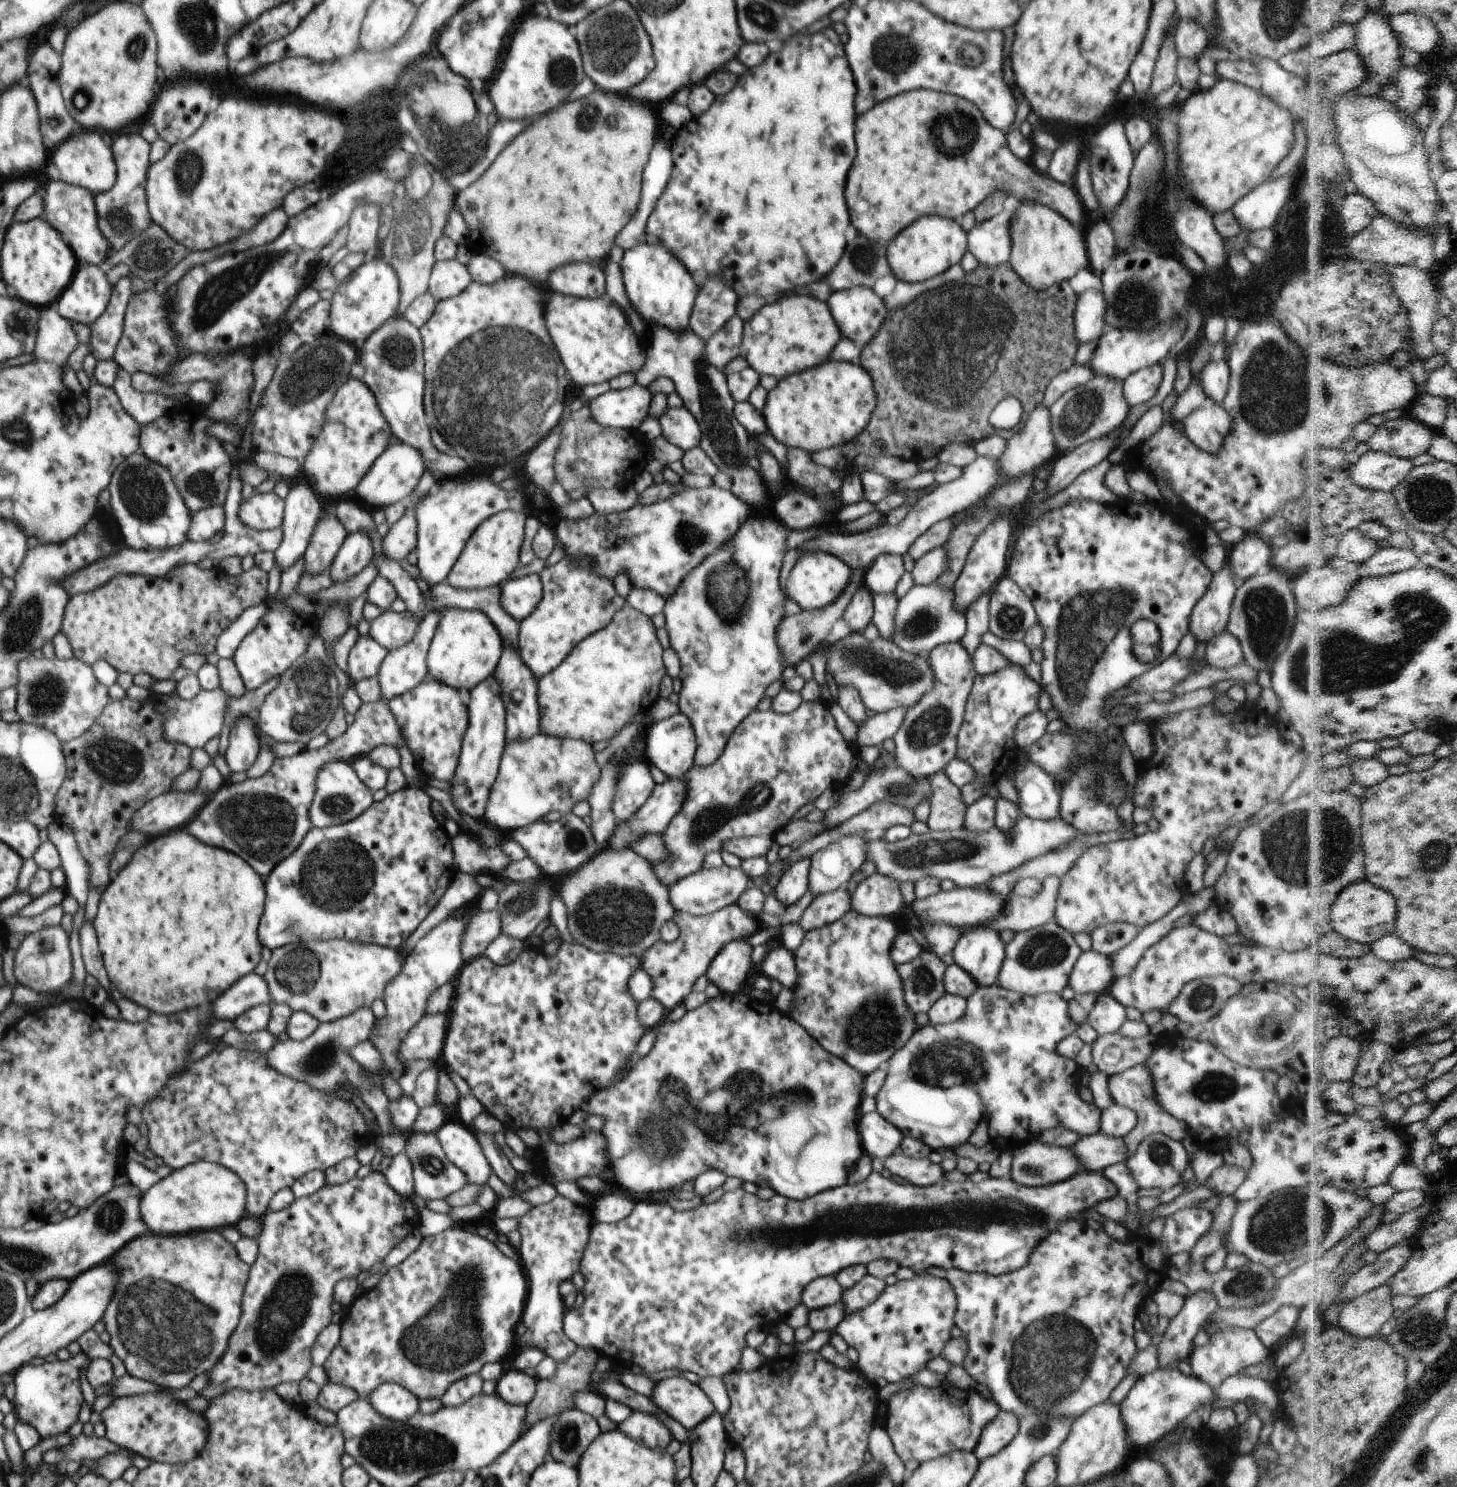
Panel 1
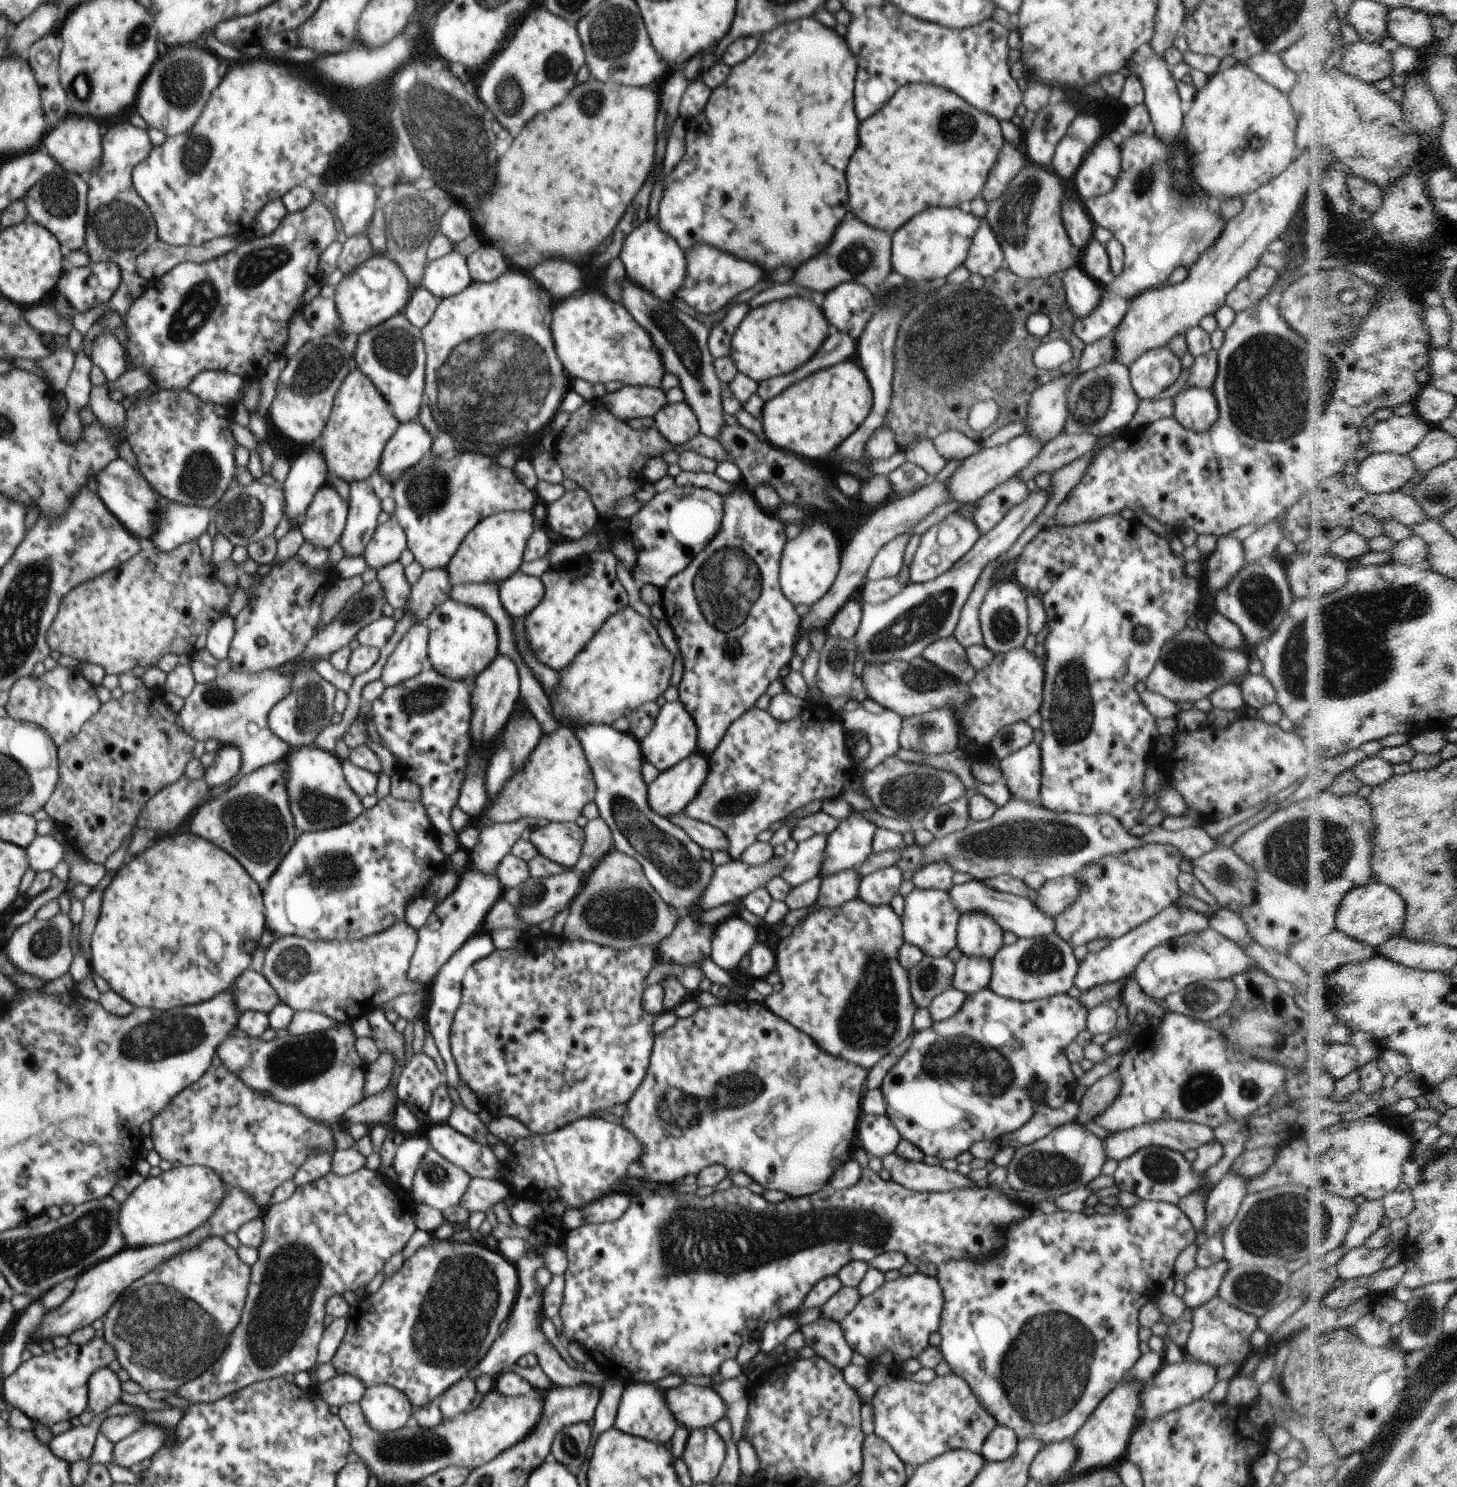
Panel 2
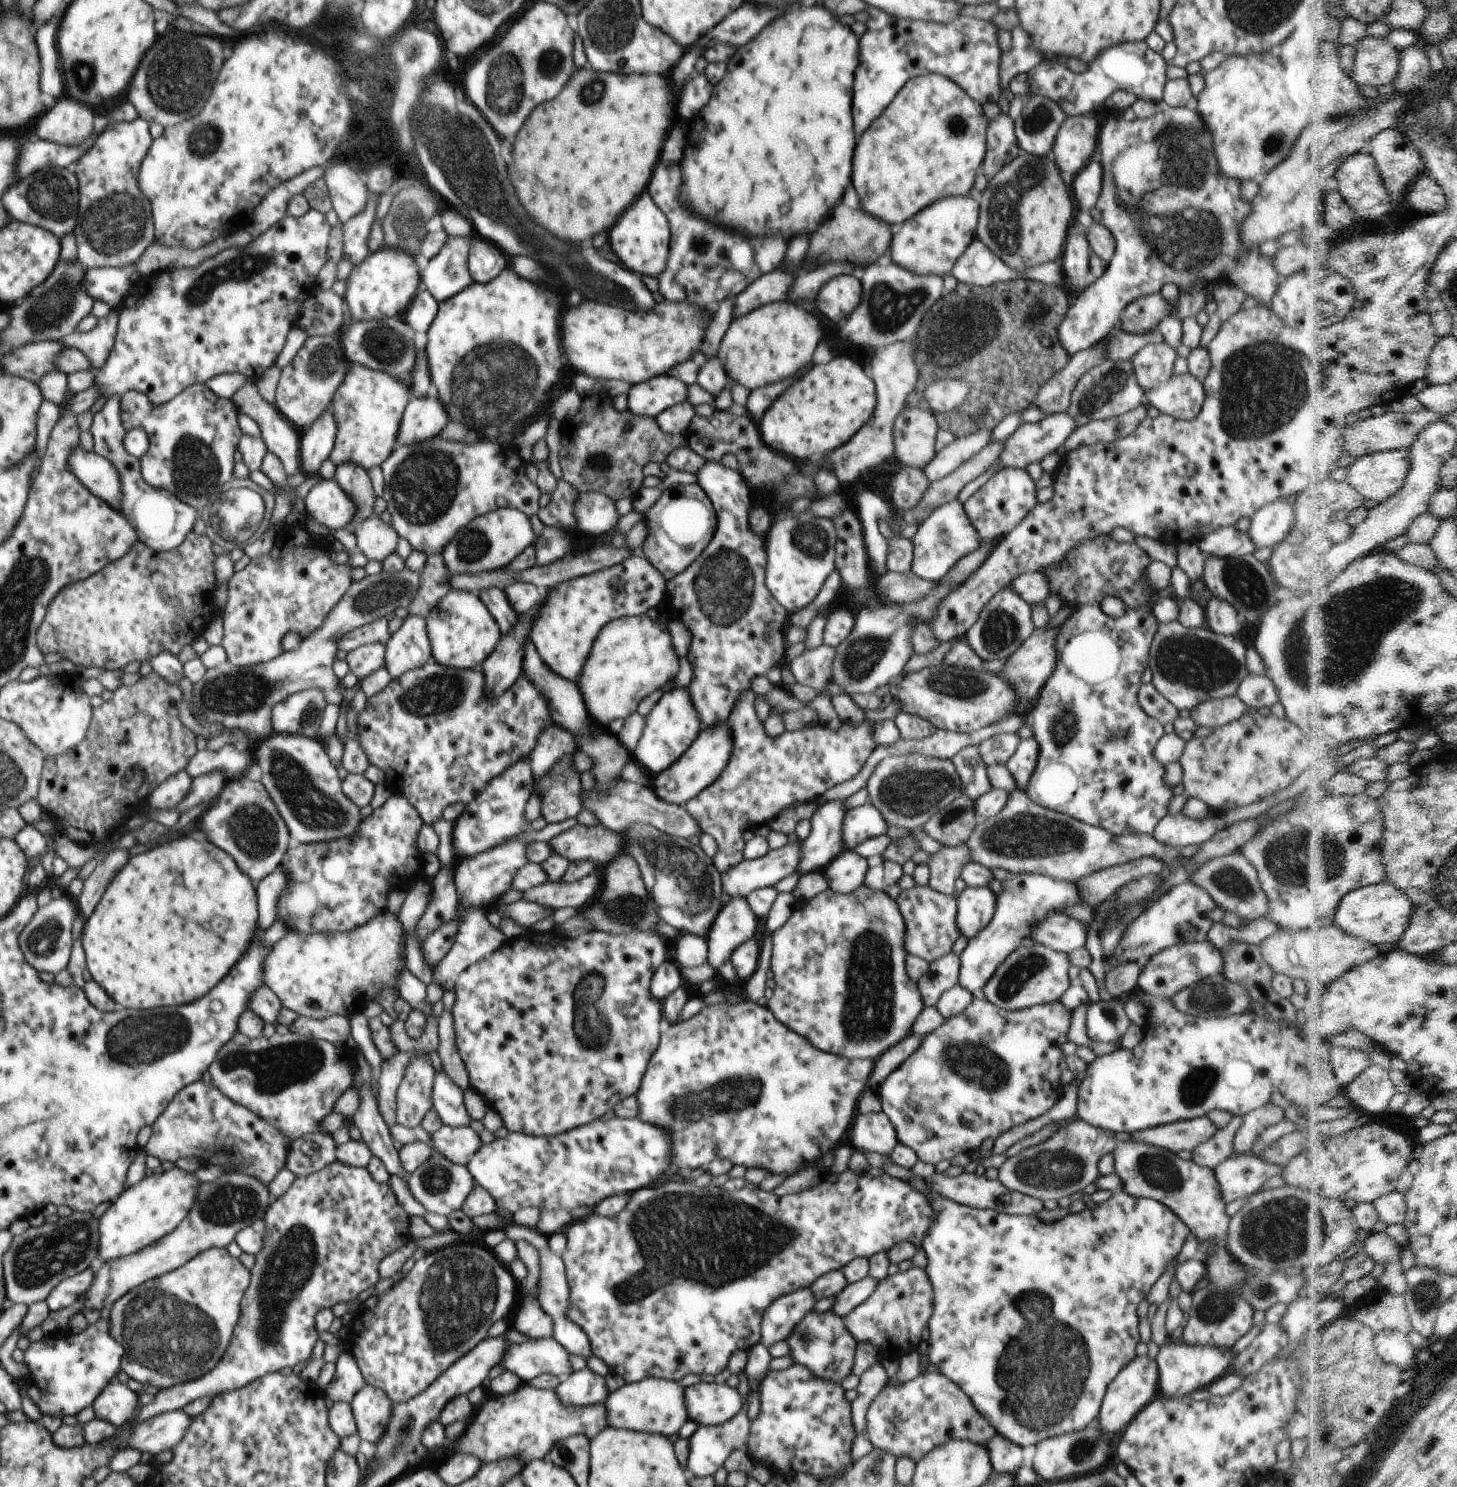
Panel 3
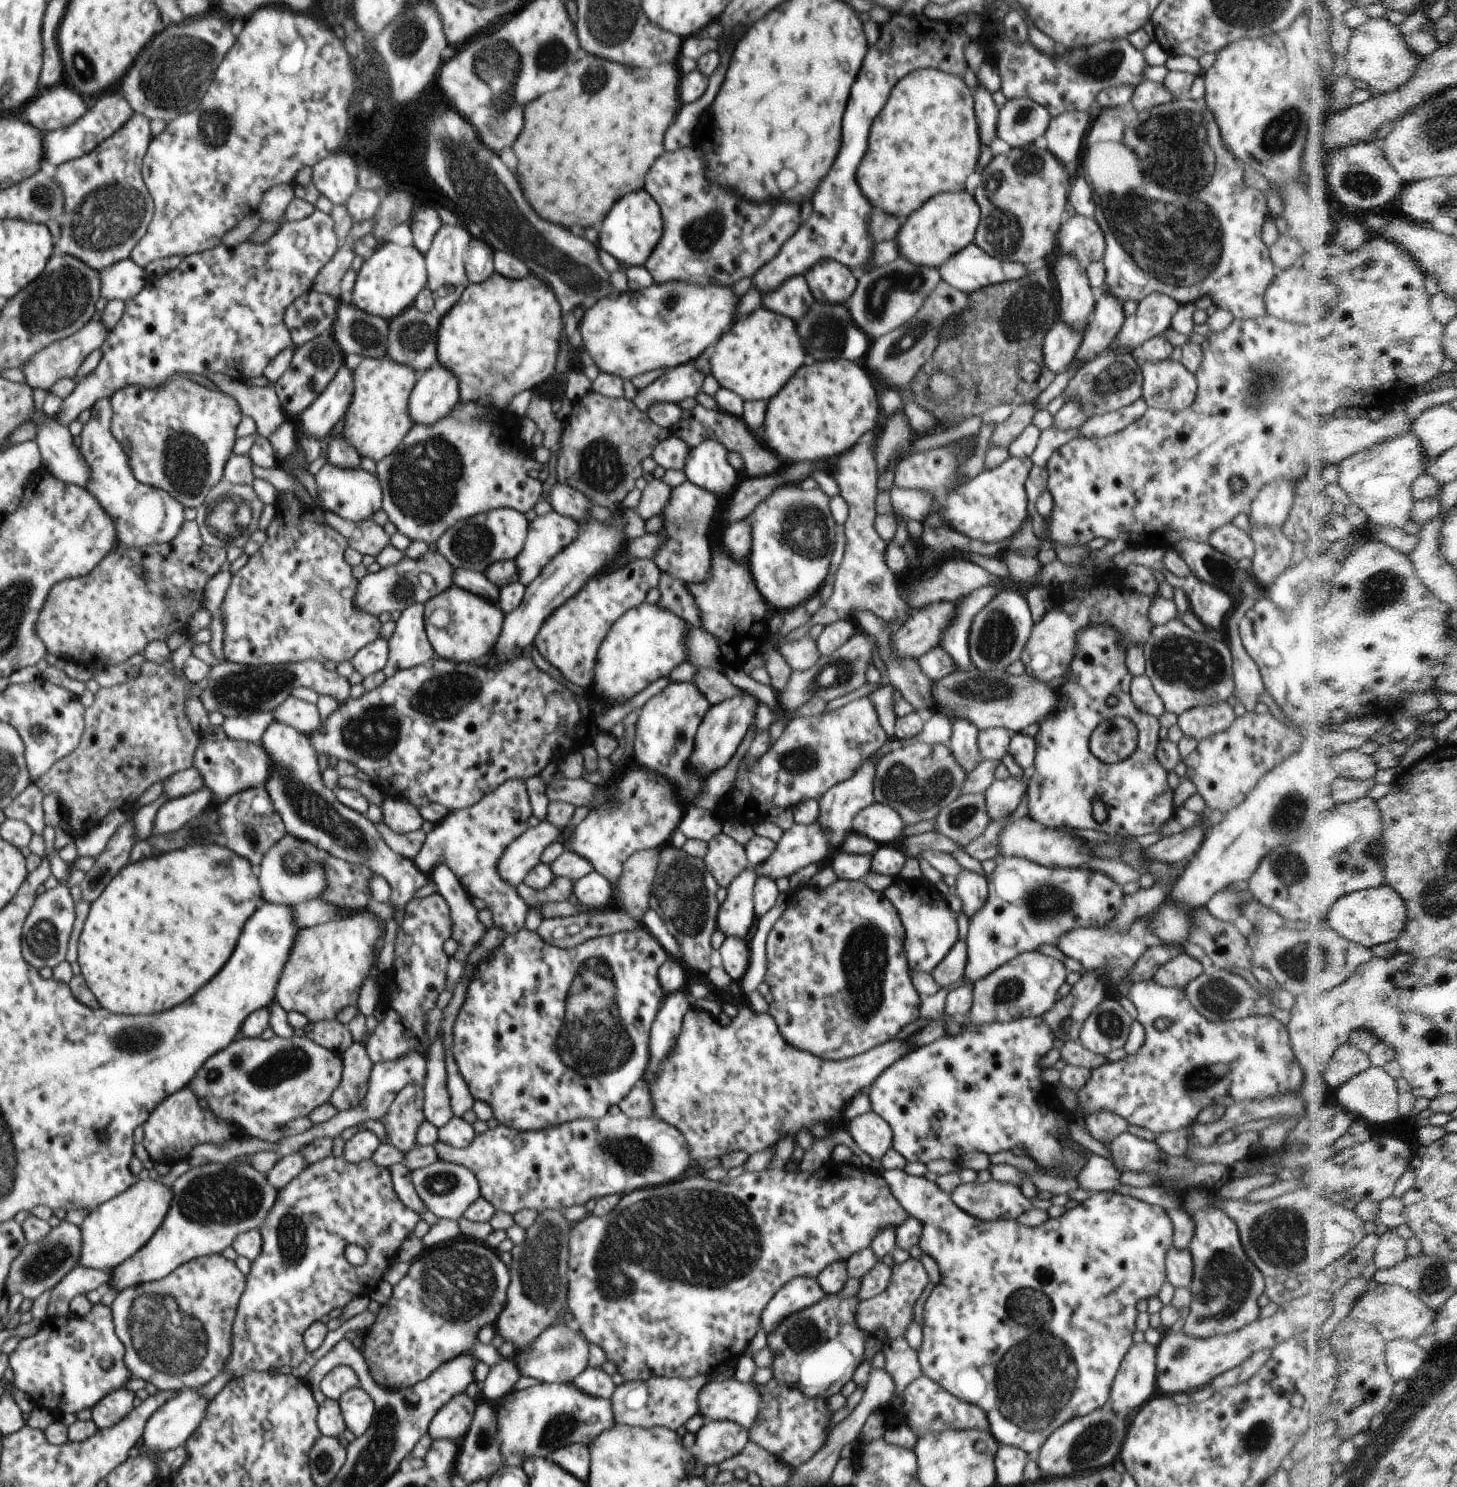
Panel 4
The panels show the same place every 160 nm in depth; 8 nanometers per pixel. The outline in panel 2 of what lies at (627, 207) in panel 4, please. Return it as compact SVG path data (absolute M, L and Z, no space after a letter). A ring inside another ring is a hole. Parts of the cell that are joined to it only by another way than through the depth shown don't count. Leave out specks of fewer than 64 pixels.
M647 218L627 236L619 259L623 262L627 280L631 281L632 285L637 284L667 303L678 299L677 292L683 286L686 276L685 252L669 234L660 230L656 219Z

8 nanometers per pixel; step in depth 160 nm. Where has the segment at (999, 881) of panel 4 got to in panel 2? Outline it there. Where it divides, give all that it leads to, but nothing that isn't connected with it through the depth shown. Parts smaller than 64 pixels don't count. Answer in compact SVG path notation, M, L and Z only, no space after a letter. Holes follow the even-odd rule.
M962 956L955 964L952 988L967 995L974 994L989 986L991 974L991 960Z

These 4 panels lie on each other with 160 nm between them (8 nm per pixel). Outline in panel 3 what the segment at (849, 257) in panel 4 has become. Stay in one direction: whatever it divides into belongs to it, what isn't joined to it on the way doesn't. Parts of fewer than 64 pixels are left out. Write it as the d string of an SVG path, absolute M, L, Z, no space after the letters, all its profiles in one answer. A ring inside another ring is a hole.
M868 5L869 19L865 23L866 31L860 38L860 66L854 80L854 130L856 134L864 132L892 100L898 91L914 77L938 73L952 79L970 98L982 105L985 102L998 103L1003 89L1000 87L1000 56L1003 53L998 47L999 28L992 22L976 17L960 16L949 23L938 24L932 21L913 21L892 17L891 14ZM774 270L757 278L746 287L738 296L733 298L734 307L732 317L740 318L768 302L784 300L786 292L790 290L790 284L794 282L794 276L786 274L784 270Z

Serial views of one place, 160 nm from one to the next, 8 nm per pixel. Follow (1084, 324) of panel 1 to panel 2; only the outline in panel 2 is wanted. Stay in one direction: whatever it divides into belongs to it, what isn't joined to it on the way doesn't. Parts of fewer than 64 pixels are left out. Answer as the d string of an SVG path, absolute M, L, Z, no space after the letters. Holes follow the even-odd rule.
M1079 266L1070 267L1062 274L1062 280L1069 309L1075 317L1086 318L1099 307L1103 297L1102 285Z

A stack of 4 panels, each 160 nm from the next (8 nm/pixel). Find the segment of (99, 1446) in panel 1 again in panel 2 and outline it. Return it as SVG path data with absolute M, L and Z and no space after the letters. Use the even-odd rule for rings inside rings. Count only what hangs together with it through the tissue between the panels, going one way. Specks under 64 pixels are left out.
M117 1402L104 1410L102 1414L93 1415L90 1424L79 1425L54 1437L50 1444L50 1450L69 1464L76 1461L87 1461L92 1456L96 1435L104 1419L108 1416L124 1415L136 1409L133 1405Z

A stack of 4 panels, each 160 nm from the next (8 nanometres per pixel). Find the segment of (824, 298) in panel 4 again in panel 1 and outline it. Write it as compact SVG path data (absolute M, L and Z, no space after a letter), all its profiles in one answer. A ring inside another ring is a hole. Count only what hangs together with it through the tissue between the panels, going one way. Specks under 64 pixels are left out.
M858 285L848 290L834 291L828 308L840 328L859 348L868 344L887 317L887 306L871 288Z

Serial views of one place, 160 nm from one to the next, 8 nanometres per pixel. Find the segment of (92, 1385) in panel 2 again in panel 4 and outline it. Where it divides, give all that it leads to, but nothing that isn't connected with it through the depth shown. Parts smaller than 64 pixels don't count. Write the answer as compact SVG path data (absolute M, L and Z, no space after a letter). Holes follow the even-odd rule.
M124 1386L113 1390L100 1402L97 1402L91 1408L91 1419L96 1423L97 1428L110 1428L124 1417L127 1417L134 1408L134 1398L136 1398L136 1395Z

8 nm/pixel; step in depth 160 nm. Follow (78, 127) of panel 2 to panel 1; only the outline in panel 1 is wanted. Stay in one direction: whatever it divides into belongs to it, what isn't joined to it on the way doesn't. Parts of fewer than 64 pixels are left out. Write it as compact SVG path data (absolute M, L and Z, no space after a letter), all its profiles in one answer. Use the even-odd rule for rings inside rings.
M82 132L59 144L51 153L49 160L60 171L60 181L69 185L85 188L94 196L110 190L117 179L117 166L111 147L106 145L104 138L96 132Z

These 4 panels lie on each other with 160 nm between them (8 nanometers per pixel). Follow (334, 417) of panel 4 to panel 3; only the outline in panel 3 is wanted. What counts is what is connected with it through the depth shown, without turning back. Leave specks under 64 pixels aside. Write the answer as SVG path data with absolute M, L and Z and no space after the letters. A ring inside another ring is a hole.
M331 406L300 433L301 470L308 476L318 474L335 445L336 421Z

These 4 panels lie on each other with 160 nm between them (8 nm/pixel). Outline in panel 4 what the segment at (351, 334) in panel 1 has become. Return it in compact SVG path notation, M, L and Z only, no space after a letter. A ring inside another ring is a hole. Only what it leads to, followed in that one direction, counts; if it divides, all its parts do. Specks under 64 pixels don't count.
M384 242L363 262L351 291L351 302L360 310L389 321L408 307L412 307L418 293L426 286L425 255L414 245L401 246Z

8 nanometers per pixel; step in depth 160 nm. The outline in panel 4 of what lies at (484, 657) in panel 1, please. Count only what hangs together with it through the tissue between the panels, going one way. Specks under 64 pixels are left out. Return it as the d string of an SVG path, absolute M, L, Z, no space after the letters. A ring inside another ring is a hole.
M452 586L446 592L432 597L424 606L427 637L437 657L457 663L472 663L492 652L505 617L505 613L494 602ZM436 608L446 608L452 612L452 624L448 628L434 628L428 622L428 616Z

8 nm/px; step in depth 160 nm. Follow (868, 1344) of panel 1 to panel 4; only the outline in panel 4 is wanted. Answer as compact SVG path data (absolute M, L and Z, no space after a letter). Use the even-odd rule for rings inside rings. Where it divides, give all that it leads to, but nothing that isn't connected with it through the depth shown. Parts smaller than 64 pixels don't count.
M910 1257L904 1263L894 1265L891 1269L891 1283L882 1294L860 1301L855 1316L856 1324L869 1335L874 1335L878 1328L884 1328L887 1341L904 1337L906 1328L910 1326L910 1322L913 1320L914 1304L929 1283L928 1273L920 1259Z

